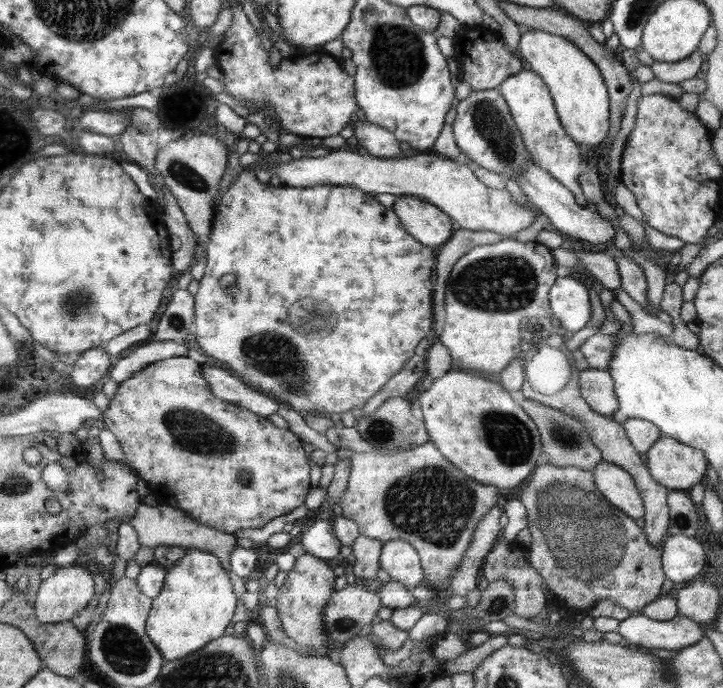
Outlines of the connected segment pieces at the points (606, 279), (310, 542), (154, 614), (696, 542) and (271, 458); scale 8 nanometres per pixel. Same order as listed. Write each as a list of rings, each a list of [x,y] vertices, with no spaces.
[[[583,251],[575,254],[582,262],[578,267],[586,268],[598,282],[608,285],[612,291],[621,287],[622,280],[619,275],[617,262],[615,261],[614,251]]]
[[[320,519],[309,526],[307,531],[300,534],[298,541],[302,543],[306,554],[316,558],[328,561],[340,557],[342,544],[340,539],[336,538],[332,522],[328,519]]]
[[[188,548],[186,555],[170,566],[166,567],[160,594],[152,599],[145,624],[146,635],[160,651],[164,661],[184,658],[229,633],[237,602],[230,578],[214,554]]]
[[[675,534],[665,537],[662,547],[662,568],[666,578],[672,582],[697,578],[707,564],[699,538]]]
[[[188,356],[165,358],[153,362],[142,370],[135,372],[132,377],[127,378],[124,382],[121,382],[114,397],[109,400],[109,407],[103,413],[103,421],[106,428],[115,434],[115,438],[125,454],[128,466],[148,483],[150,493],[160,500],[160,504],[179,508],[200,524],[205,524],[222,532],[232,534],[236,530],[260,528],[267,522],[275,522],[279,516],[286,515],[298,506],[302,506],[311,488],[310,460],[308,460],[308,455],[302,448],[300,438],[290,429],[277,427],[267,417],[254,414],[254,412],[250,412],[231,402],[216,398],[202,374],[202,365]]]

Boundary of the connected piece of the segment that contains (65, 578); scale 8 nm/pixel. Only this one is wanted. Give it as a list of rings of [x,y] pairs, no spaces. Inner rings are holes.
[[[71,565],[58,567],[48,579],[42,580],[36,595],[34,610],[36,618],[44,624],[54,624],[72,620],[76,612],[86,608],[94,596],[94,580],[92,574],[84,567]]]

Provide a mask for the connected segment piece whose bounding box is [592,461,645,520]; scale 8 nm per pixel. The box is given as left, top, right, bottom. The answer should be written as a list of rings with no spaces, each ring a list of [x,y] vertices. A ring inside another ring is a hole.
[[[600,461],[592,474],[595,485],[610,504],[634,520],[645,515],[640,491],[627,470],[612,462]]]

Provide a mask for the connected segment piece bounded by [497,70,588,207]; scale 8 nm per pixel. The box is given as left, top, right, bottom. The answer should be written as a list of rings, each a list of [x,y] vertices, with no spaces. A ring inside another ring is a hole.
[[[532,70],[518,71],[506,78],[500,86],[497,86],[497,89],[506,99],[515,125],[521,132],[528,154],[530,154],[530,160],[566,186],[574,195],[576,204],[587,207],[588,203],[582,196],[582,188],[578,184],[578,175],[584,168],[584,157],[581,157],[579,152],[580,146],[572,140],[569,134],[566,134],[542,77]]]

